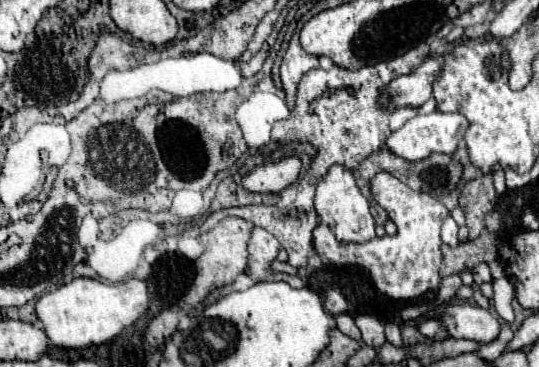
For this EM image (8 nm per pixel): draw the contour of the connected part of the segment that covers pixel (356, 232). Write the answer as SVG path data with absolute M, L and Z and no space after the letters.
M342 165L330 167L330 171L320 179L320 183L316 187L314 205L316 205L316 213L320 215L322 223L332 229L332 233L336 235L338 241L364 243L364 241L370 241L372 237L376 237L374 219L370 215L368 201L364 199L364 195L356 187L356 181L354 181L350 169L346 169Z

